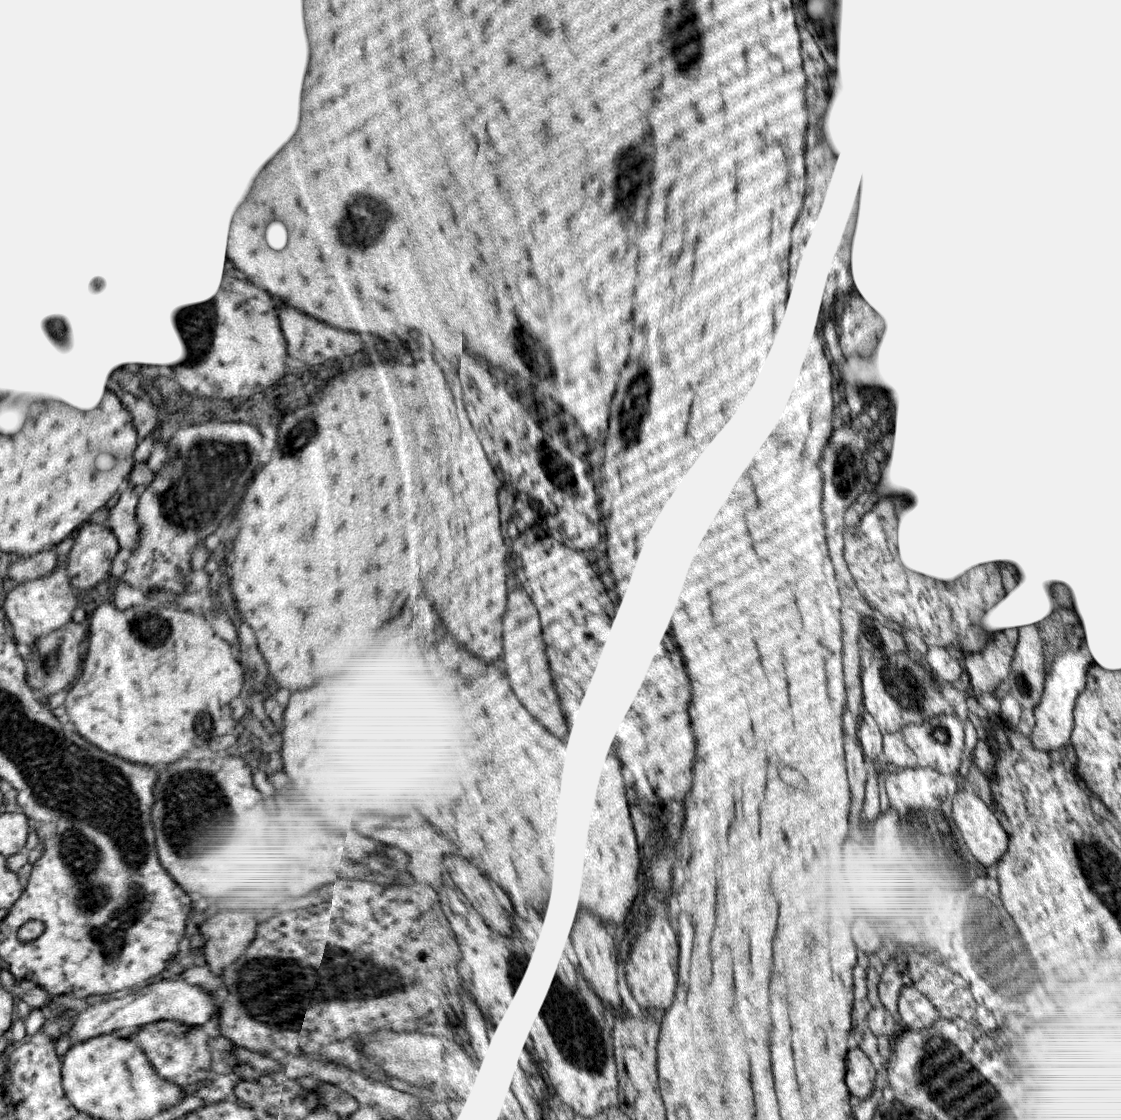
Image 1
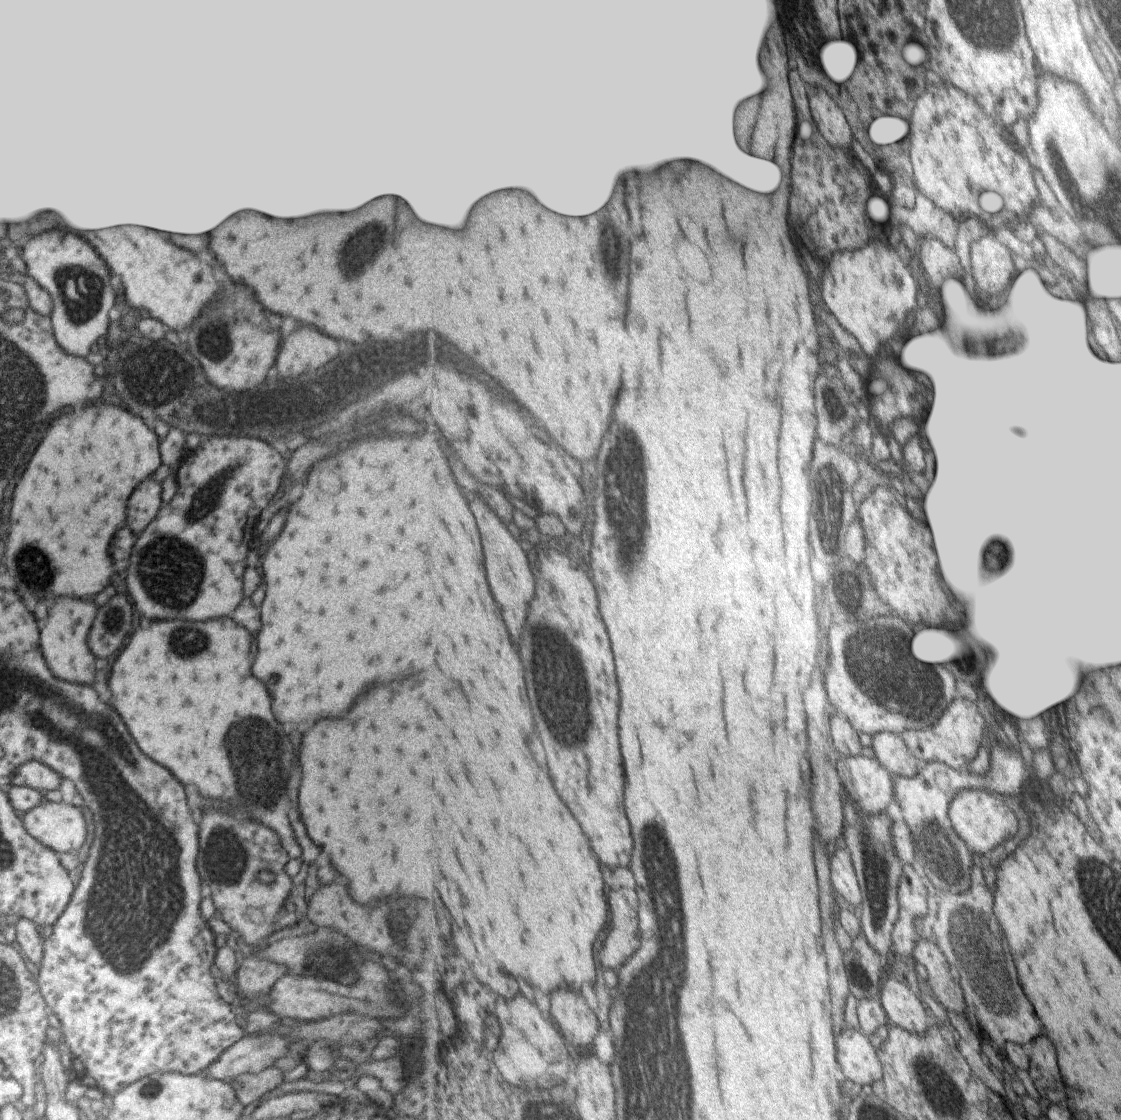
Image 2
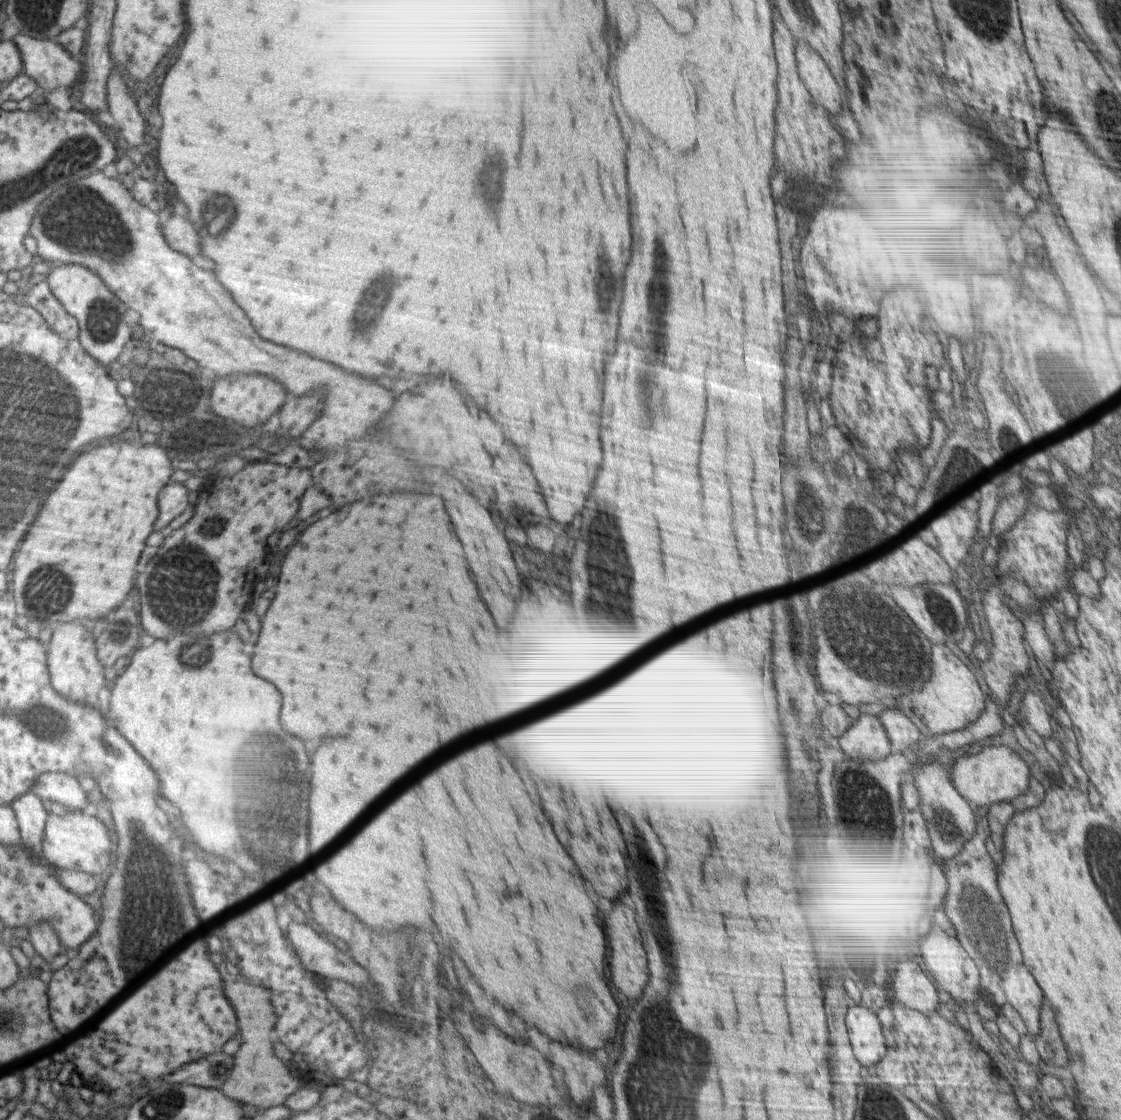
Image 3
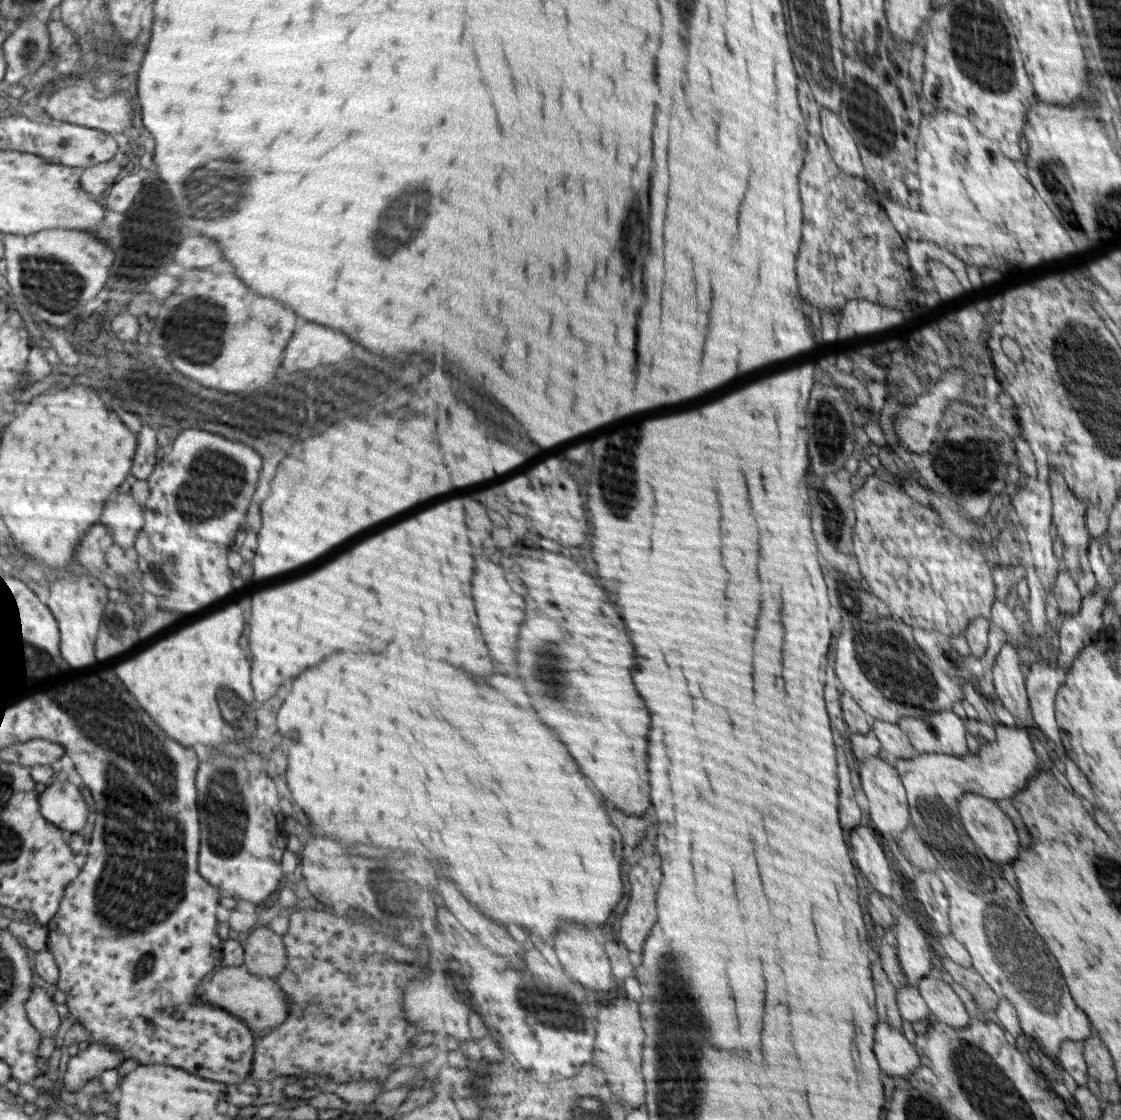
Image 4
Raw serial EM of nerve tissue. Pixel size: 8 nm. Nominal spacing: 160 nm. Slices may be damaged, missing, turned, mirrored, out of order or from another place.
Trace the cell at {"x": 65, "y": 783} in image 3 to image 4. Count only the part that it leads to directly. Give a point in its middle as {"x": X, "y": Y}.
{"x": 37, "y": 752}

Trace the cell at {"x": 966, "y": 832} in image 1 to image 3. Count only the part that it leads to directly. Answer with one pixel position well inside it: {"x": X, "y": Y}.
{"x": 997, "y": 775}

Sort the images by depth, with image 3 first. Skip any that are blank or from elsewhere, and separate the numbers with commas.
3, 2, 4, 1

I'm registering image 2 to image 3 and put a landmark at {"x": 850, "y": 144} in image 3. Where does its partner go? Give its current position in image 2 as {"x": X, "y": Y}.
{"x": 850, "y": 162}

